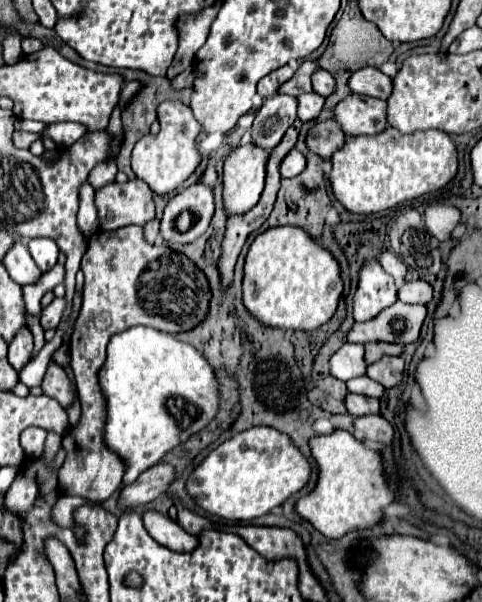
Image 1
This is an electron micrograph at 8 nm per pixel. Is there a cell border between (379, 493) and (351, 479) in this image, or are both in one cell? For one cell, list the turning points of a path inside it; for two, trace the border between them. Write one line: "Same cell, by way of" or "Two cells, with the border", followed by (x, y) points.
Same cell, by way of (363, 493)

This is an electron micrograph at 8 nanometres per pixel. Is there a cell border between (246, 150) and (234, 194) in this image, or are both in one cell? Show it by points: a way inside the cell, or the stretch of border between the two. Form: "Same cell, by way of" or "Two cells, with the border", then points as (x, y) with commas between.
Same cell, by way of (240, 193)

